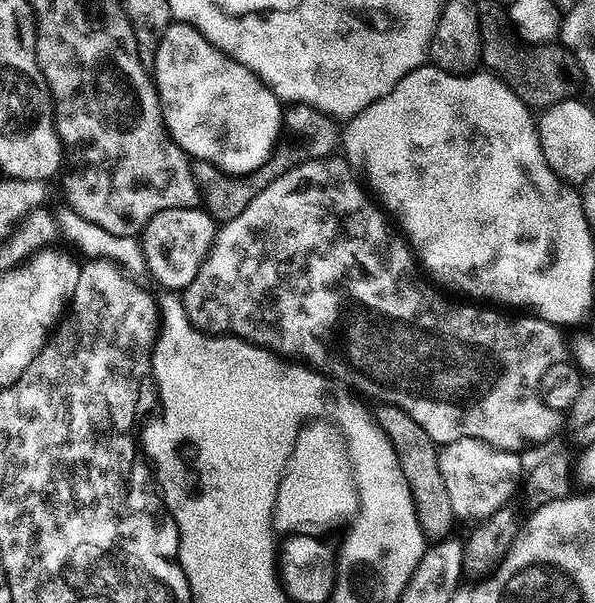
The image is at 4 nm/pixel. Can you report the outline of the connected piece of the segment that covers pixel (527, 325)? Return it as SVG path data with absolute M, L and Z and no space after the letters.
M327 157L305 162L299 167L292 168L291 171L286 173L284 171L281 177L275 178L273 183L268 184L252 200L248 209L240 213L240 217L232 217L232 221L221 224L217 228L214 244L204 265L200 265L200 273L196 273L196 277L192 277L186 290L181 292L182 304L191 323L198 330L207 333L237 335L240 339L247 339L249 343L256 343L259 347L269 347L271 351L282 357L301 361L314 369L322 369L322 366L326 366L325 370L331 376L334 374L340 382L347 383L351 387L347 387L351 392L359 396L367 395L367 397L362 396L367 400L378 399L374 401L379 404L387 403L392 407L399 407L408 417L412 417L412 421L416 421L416 425L420 425L420 429L424 429L424 433L428 433L428 437L432 437L434 443L439 445L461 439L478 439L481 443L487 443L489 447L501 451L522 453L526 443L548 442L561 429L564 415L563 412L548 409L548 405L542 400L540 390L542 374L550 368L552 359L551 356L537 355L534 351L562 351L565 347L567 350L568 339L562 336L563 328L557 323L549 323L529 313L503 313L501 310L487 309L482 305L461 307L458 303L449 303L445 299L447 296L437 286L431 285L419 274L420 267L410 244L395 230L387 212L371 198L367 188L360 182L359 176L355 174L345 158Z

